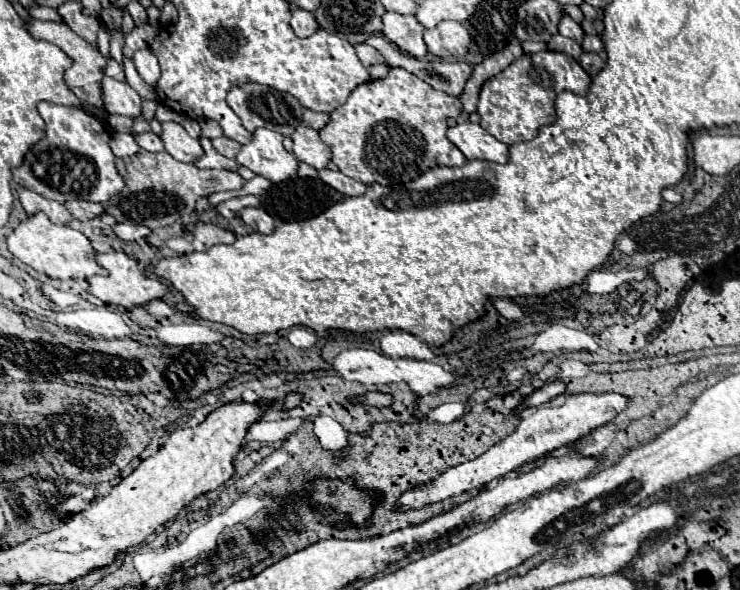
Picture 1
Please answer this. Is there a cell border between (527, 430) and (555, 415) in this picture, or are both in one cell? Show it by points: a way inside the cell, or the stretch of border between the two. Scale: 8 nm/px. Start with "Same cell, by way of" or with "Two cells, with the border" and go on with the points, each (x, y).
Same cell, by way of (532, 426)

